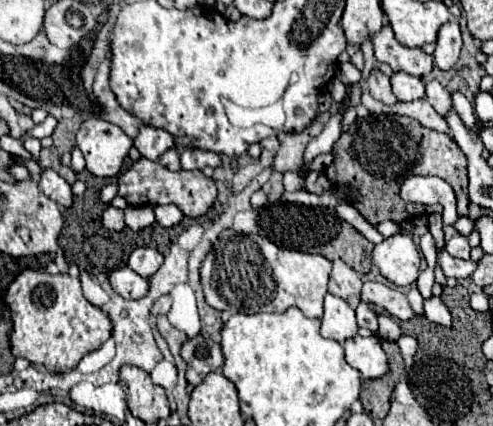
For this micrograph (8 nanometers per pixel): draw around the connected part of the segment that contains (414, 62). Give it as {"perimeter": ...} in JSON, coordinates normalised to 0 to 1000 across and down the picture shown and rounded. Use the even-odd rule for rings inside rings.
{"perimeter":[[[779,61],[767,80],[759,80],[755,103],[759,103],[763,141],[787,150],[795,164],[815,164],[824,174],[856,183],[880,155],[880,136],[872,127],[864,127],[856,113],[815,108],[799,89],[799,75],[791,61]]]}

